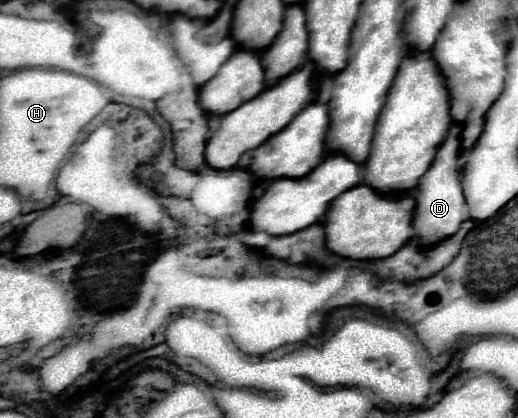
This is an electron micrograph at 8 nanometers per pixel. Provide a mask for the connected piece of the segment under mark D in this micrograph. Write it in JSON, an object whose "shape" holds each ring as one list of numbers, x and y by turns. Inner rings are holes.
{"shape":[[453,123,443,145,439,147,435,161,431,163,431,169,419,179,417,189,413,191,413,197,417,199,415,207,415,219,413,227,419,237,421,245,435,245,443,237,451,237,451,233,457,233,459,225,467,219,467,205,459,181,459,155,461,155,461,131,463,127,459,123]]}

